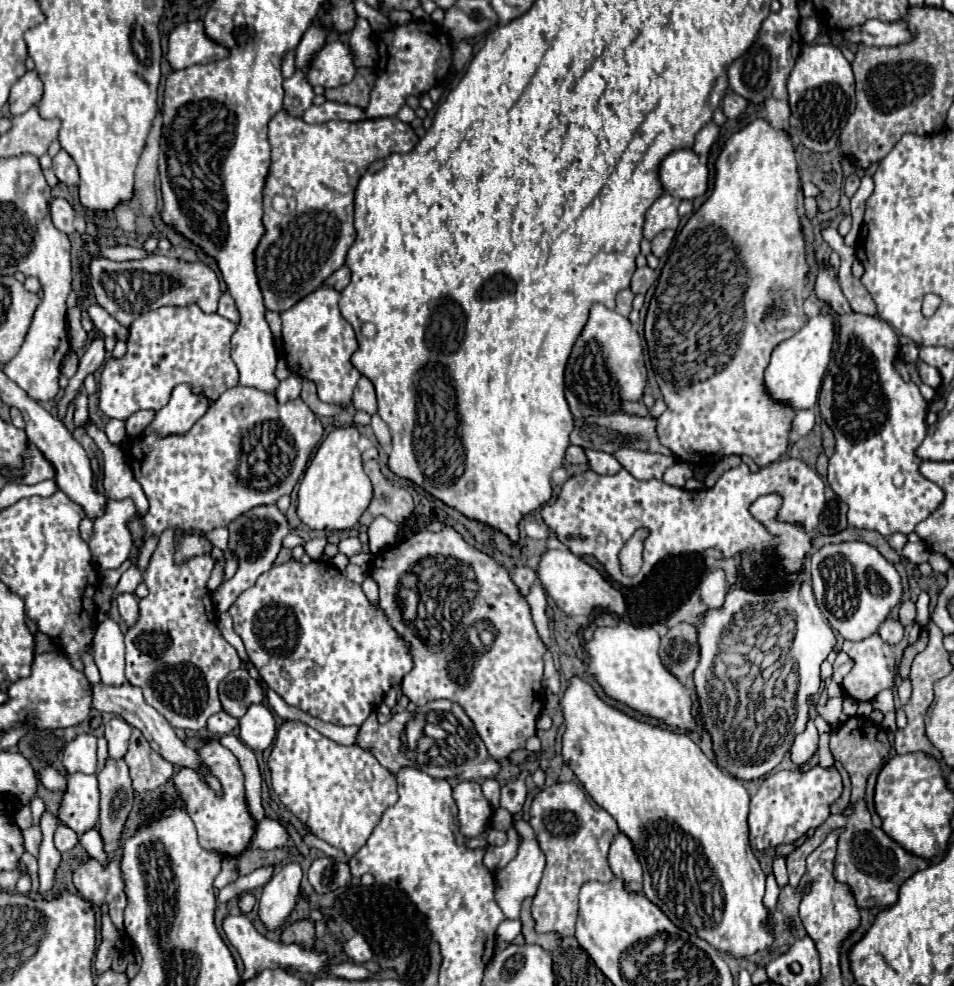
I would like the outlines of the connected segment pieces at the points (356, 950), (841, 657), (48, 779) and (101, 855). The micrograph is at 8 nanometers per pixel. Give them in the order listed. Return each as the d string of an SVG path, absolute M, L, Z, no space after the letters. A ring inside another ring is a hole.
M355 934L351 940L345 942L345 954L357 962L357 964L365 964L367 960L373 958L373 952L369 948L369 944L365 942L365 938L361 934Z
M839 652L837 654L837 660L833 662L833 686L839 686L843 676L853 668L853 660L845 654L845 652Z
M45 768L39 776L41 784L49 790L59 790L59 792L65 792L65 786L67 786L67 776L61 776L59 772L55 772L53 768Z
M91 828L89 832L83 832L83 834L79 836L79 844L87 850L87 854L89 854L91 858L97 858L101 864L107 862L107 854L103 852L101 836L99 836L99 832L97 832L95 828Z

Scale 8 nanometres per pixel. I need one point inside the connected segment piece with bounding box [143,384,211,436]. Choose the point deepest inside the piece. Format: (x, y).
(184, 409)

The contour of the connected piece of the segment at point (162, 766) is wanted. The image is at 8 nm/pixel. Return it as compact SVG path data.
M137 728L131 734L125 762L129 766L133 790L139 794L163 786L173 776L173 764L157 754Z

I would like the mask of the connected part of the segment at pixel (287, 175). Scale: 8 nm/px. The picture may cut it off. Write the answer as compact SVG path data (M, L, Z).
M279 112L269 122L269 142L271 174L263 190L263 224L267 232L257 246L255 264L267 310L285 312L345 264L347 250L355 240L353 196L367 166L393 152L411 152L417 136L413 128L389 116L381 120L305 124L301 118Z

